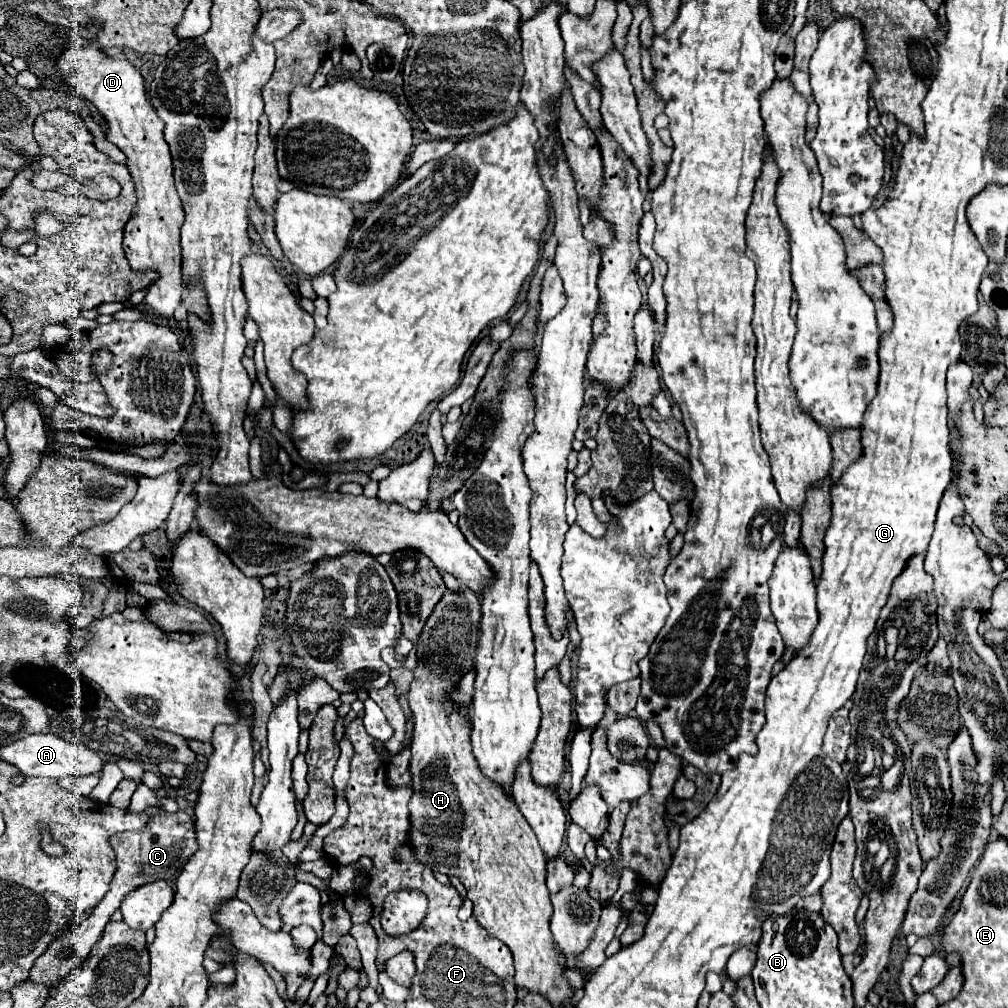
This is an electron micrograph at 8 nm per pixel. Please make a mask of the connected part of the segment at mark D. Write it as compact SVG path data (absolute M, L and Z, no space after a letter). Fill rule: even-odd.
M70 43L56 59L56 71L100 111L108 125L106 139L126 155L126 167L132 175L138 201L124 229L124 251L132 269L154 269L160 273L160 279L148 287L146 303L162 317L172 317L182 299L180 227L184 223L184 211L174 189L168 143L162 137L164 121L158 119L156 109L146 99L140 71L126 59L106 55L96 43Z

